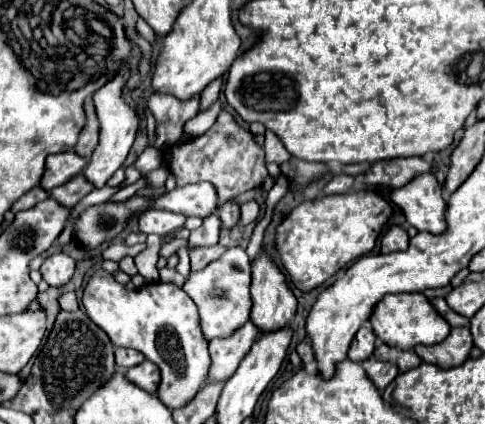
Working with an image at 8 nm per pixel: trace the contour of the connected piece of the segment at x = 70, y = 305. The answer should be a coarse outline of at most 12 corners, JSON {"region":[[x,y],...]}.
{"region":[[75,292],[59,298],[61,308],[67,312],[79,310]]}

